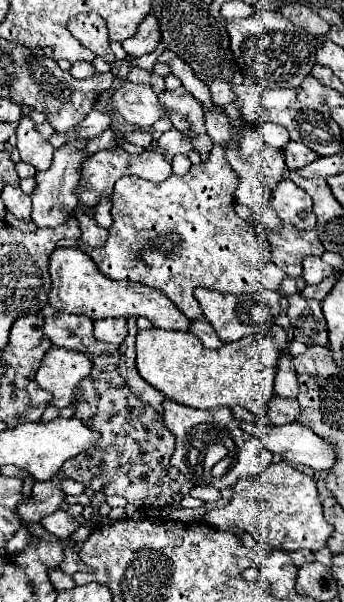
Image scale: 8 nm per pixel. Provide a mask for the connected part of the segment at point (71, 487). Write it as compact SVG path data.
M59 471L55 476L59 478L62 489L67 495L75 496L85 492L86 488L83 484L67 478L64 474L62 474L62 471Z

